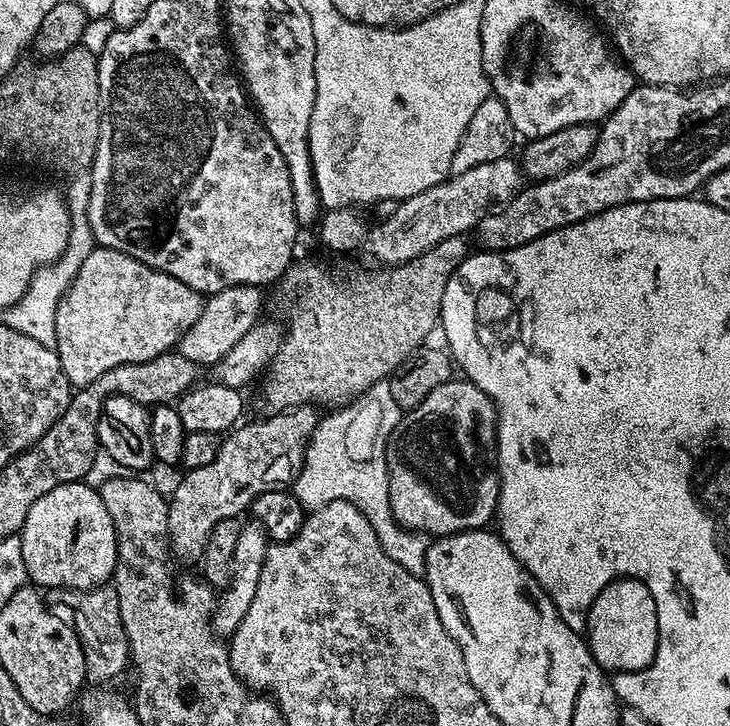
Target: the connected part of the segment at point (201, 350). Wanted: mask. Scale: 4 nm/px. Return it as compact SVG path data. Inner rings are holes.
M243 284L211 293L203 301L198 322L194 322L194 326L190 326L186 334L182 334L178 345L182 358L198 366L211 366L225 358L241 341L242 336L261 319L260 311L264 308L264 296L260 292L263 291L257 285Z

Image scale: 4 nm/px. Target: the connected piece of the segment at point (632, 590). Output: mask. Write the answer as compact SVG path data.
M624 577L607 584L588 611L586 639L601 668L614 674L631 674L653 661L660 634L657 603L649 588L638 579Z

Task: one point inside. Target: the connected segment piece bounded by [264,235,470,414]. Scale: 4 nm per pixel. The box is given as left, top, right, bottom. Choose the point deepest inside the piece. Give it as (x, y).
(345, 333)

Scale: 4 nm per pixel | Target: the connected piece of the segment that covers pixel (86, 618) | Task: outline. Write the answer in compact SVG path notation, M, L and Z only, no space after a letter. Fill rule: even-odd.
M115 587L64 590L59 596L61 602L72 611L70 620L84 651L84 670L87 679L112 680L115 676L122 675L124 667L129 667L130 653L126 630L122 626L122 614L118 612L118 594Z

